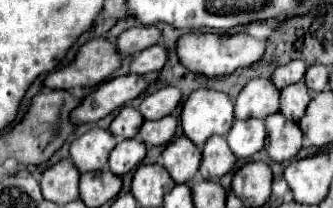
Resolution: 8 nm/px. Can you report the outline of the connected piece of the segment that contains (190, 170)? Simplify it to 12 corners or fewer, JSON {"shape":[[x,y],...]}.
{"shape":[[186,136],[170,142],[162,164],[176,184],[190,182],[202,150]]}

